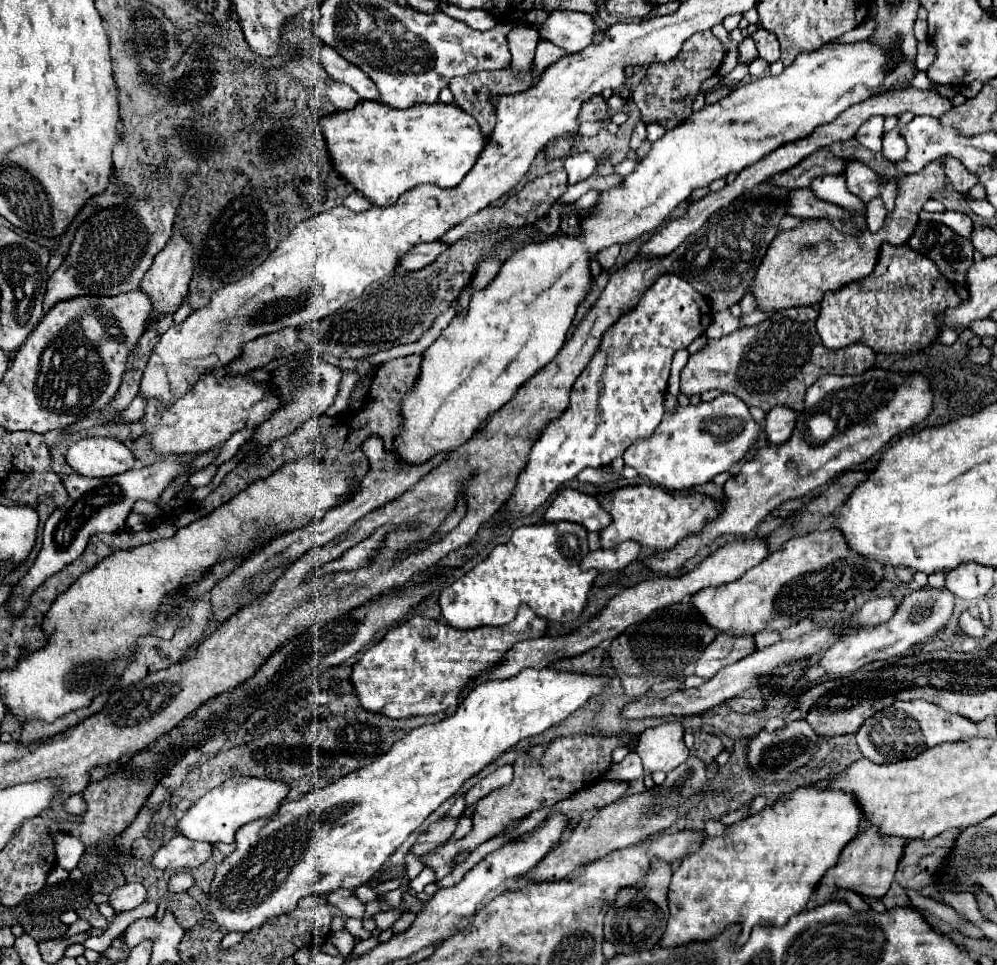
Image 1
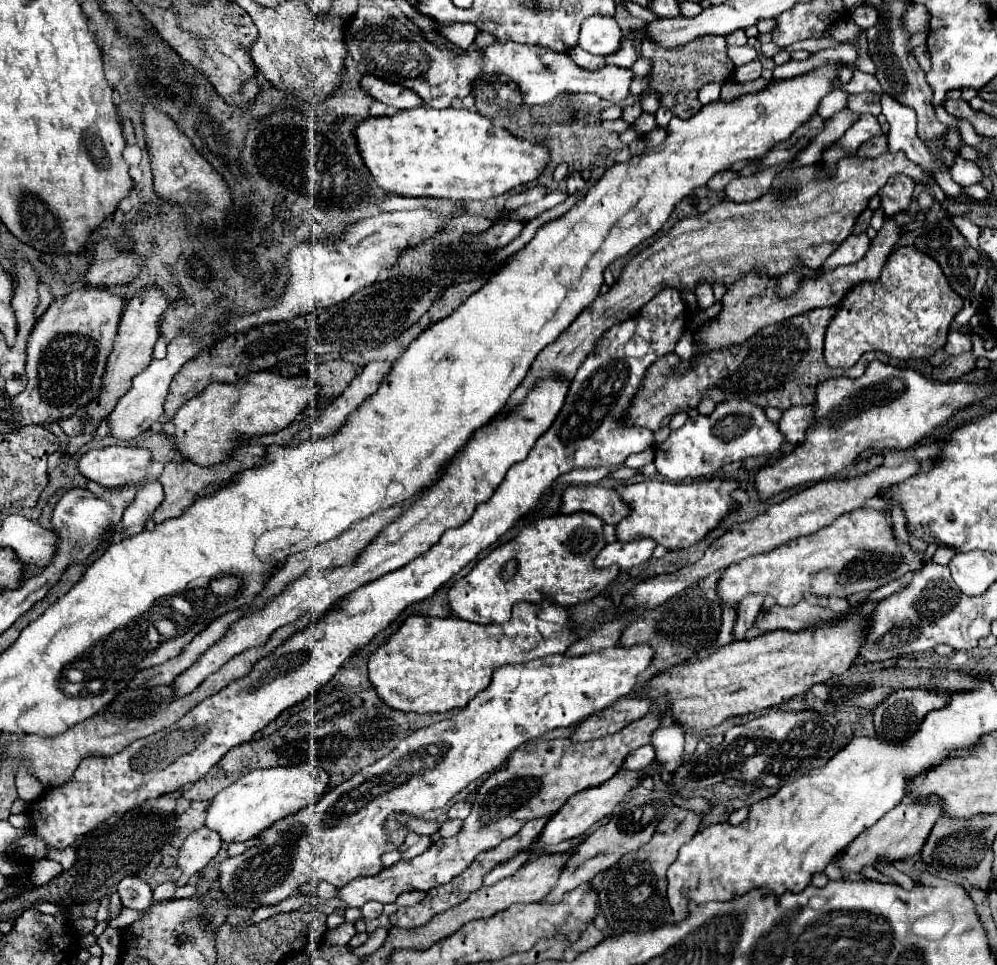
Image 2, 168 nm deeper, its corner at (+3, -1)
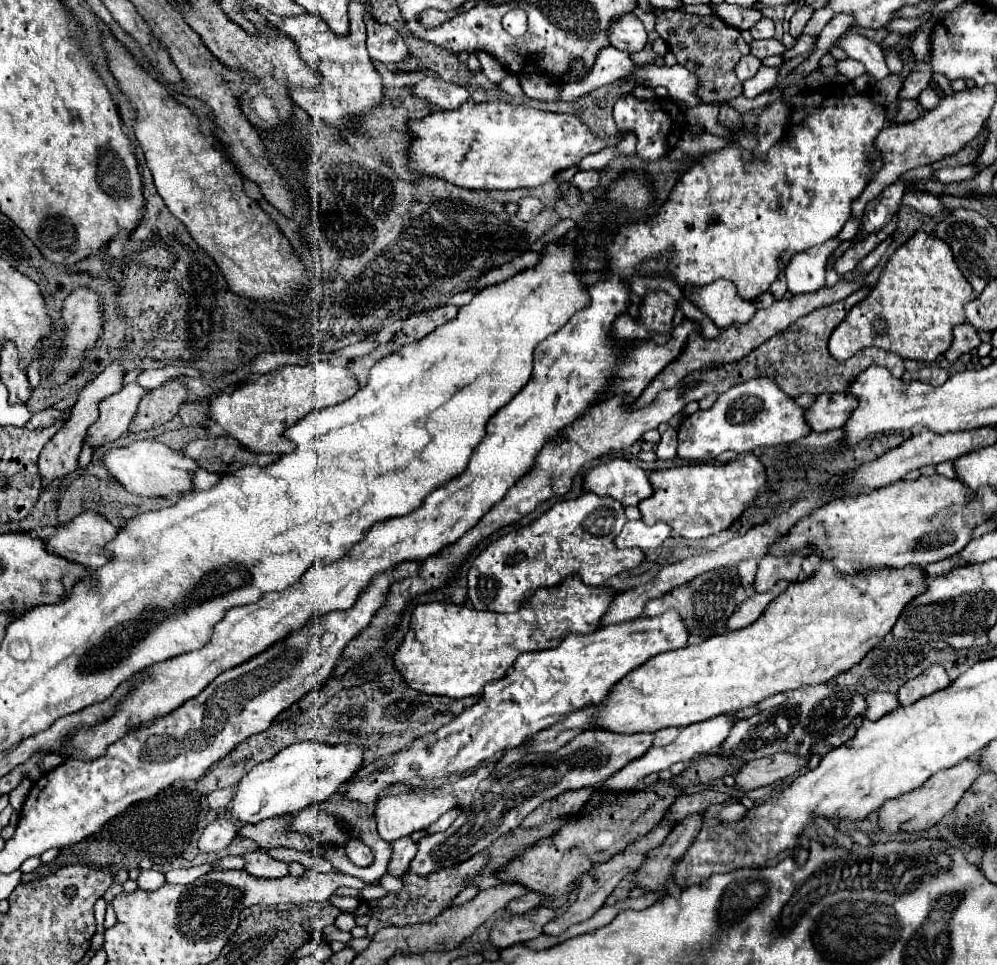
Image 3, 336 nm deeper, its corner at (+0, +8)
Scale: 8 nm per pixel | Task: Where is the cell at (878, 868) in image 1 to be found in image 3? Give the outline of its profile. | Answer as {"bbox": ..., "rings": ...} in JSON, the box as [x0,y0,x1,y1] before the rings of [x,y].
{"bbox":[879,758,981,832],"rings":[[[969,758],[949,770],[941,770],[941,774],[933,774],[933,778],[929,778],[925,782],[925,786],[921,786],[921,790],[913,790],[909,794],[903,794],[901,798],[895,798],[893,802],[885,802],[885,806],[881,806],[879,810],[879,828],[881,832],[923,832],[929,830],[931,826],[939,824],[943,820],[945,814],[949,814],[953,810],[953,806],[961,800],[961,794],[975,782],[975,778],[981,774],[981,766],[975,758]]]}

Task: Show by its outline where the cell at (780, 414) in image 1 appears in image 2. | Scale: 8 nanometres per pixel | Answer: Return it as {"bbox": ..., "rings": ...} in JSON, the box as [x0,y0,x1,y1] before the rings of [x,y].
{"bbox":[778,405,814,443],"rings":[[[806,405],[806,407],[790,407],[782,413],[782,419],[778,423],[780,431],[784,433],[788,443],[804,443],[806,439],[806,429],[812,425],[814,421],[814,407]]]}

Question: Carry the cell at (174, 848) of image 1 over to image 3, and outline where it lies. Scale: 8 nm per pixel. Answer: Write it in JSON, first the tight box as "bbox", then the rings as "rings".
{"bbox":[197,818,237,852],"rings":[[[215,818],[211,824],[205,826],[197,846],[201,852],[219,852],[229,846],[229,842],[235,838],[235,834],[237,834],[235,822],[231,822],[227,818]]]}

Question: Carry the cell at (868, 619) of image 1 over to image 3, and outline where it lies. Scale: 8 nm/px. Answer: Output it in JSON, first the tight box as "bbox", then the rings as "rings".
{"bbox":[727,592,777,630],"rings":[[[765,592],[765,594],[753,594],[749,600],[745,600],[735,612],[733,616],[727,620],[727,626],[731,630],[739,630],[739,628],[747,628],[749,624],[753,624],[763,612],[765,608],[777,598],[775,592]]]}

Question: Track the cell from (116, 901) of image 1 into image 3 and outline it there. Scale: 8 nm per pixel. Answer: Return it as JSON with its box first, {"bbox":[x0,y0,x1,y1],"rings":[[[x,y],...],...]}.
{"bbox":[137,870,165,892],"rings":[[[141,870],[139,876],[137,876],[137,886],[139,886],[139,890],[153,892],[153,890],[157,890],[161,884],[165,884],[165,876],[163,876],[161,872]]]}

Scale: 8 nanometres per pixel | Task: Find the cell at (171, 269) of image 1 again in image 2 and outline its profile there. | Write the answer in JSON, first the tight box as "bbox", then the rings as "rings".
{"bbox":[64,289,168,457],"rings":[[[146,289],[142,293],[136,295],[136,299],[132,299],[120,319],[120,327],[118,327],[118,335],[114,339],[114,347],[112,353],[108,355],[106,361],[106,377],[102,381],[102,391],[98,393],[98,399],[94,399],[94,403],[88,403],[84,407],[86,411],[86,421],[84,421],[84,431],[78,437],[70,437],[64,455],[72,457],[80,451],[80,447],[84,447],[86,443],[92,441],[98,425],[112,413],[112,409],[116,407],[118,399],[130,389],[130,383],[134,379],[134,375],[138,375],[140,371],[144,371],[150,361],[152,361],[152,349],[154,343],[158,339],[158,321],[164,315],[164,311],[168,309],[168,299],[162,291],[158,289]]]}

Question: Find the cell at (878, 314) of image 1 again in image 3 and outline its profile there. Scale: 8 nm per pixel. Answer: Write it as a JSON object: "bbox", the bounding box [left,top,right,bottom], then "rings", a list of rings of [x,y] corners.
{"bbox":[829,232,975,362],"rings":[[[915,232],[889,258],[879,282],[861,304],[855,304],[829,338],[829,354],[849,360],[867,346],[877,346],[901,358],[933,362],[951,346],[951,330],[965,320],[963,306],[975,298],[973,288],[957,270],[945,242],[925,232]]]}

